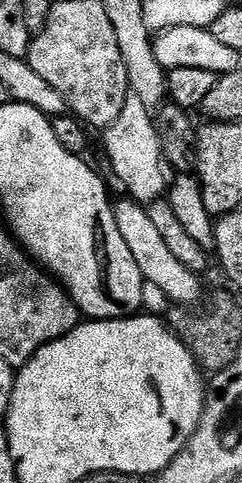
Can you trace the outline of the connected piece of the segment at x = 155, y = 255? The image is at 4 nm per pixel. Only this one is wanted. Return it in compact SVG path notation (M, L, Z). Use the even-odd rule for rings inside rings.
M123 197L123 200L114 204L115 220L117 229L121 229L121 237L125 237L125 245L129 245L129 253L133 253L133 261L141 269L144 280L148 283L156 283L170 297L175 305L195 305L203 295L203 287L199 284L200 276L196 272L185 269L173 253L165 246L165 241L157 233L153 221L149 221L149 213L146 206L135 202L130 197Z

